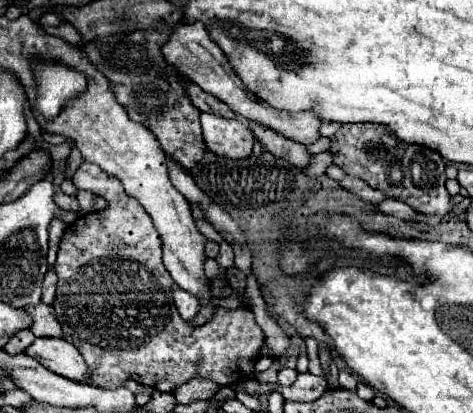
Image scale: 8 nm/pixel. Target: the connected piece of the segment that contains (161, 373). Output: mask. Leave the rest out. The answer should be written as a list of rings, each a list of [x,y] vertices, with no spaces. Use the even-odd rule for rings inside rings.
[[[83,162],[71,180],[77,189],[89,190],[107,201],[105,210],[83,214],[65,230],[65,236],[59,242],[55,264],[59,282],[53,308],[61,322],[65,340],[77,346],[87,366],[91,368],[91,384],[115,390],[123,386],[125,380],[135,380],[161,392],[173,392],[193,376],[213,380],[219,386],[247,382],[253,374],[257,352],[265,340],[263,330],[255,324],[251,308],[217,308],[207,324],[193,328],[179,316],[175,308],[171,296],[173,280],[161,260],[161,238],[143,206],[137,200],[129,198],[121,182],[97,168],[97,164]]]

